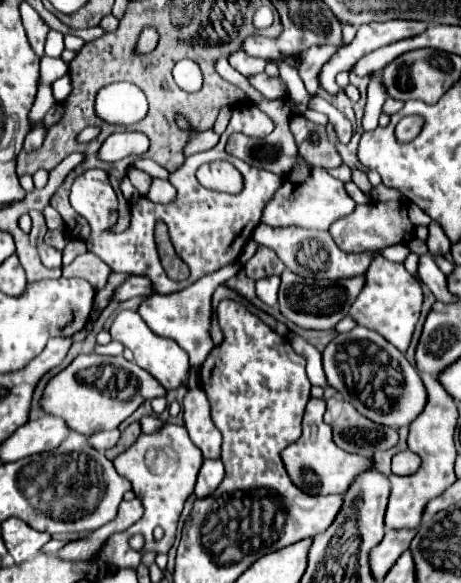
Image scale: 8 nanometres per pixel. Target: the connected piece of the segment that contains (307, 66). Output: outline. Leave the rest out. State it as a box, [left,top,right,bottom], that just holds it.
[300,45,336,95]

